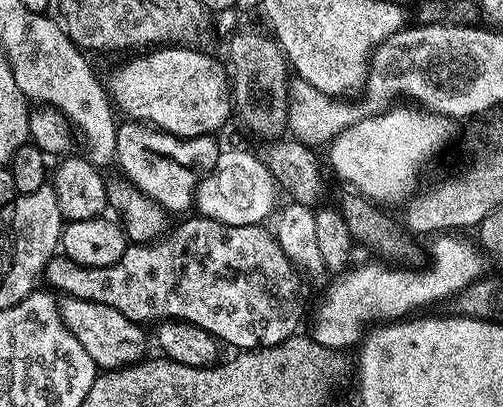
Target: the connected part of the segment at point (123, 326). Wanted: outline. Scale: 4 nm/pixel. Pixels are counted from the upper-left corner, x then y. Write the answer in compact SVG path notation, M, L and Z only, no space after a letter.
M70 297L62 300L59 312L67 328L77 337L99 369L130 367L148 358L147 335L143 332L144 328L125 317L125 313L117 313L117 309L104 303L81 301Z

